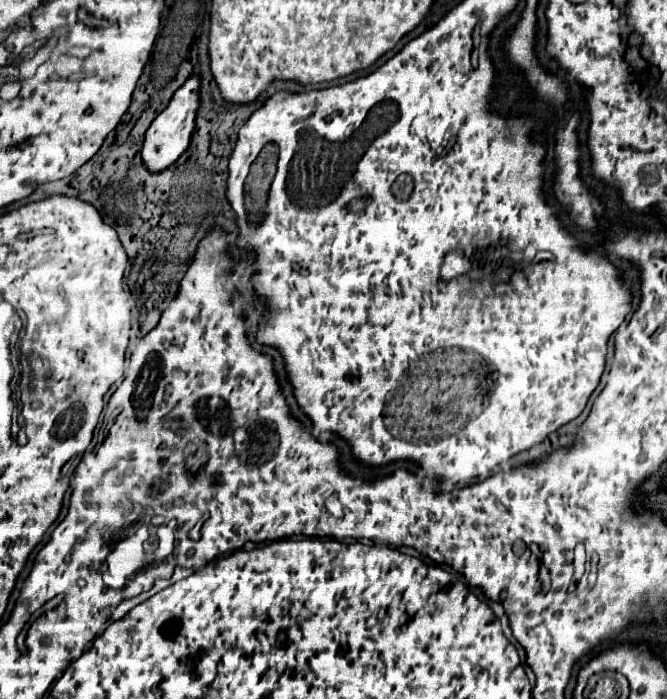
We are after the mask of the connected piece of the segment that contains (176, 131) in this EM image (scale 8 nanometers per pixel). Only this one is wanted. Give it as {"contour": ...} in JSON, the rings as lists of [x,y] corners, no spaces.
{"contour":[[[191,75],[181,89],[173,95],[171,103],[163,113],[157,115],[157,119],[151,123],[151,127],[145,133],[145,143],[143,143],[143,165],[149,169],[149,173],[161,173],[167,167],[171,167],[189,147],[189,139],[195,127],[195,115],[199,107],[199,77]]]}

